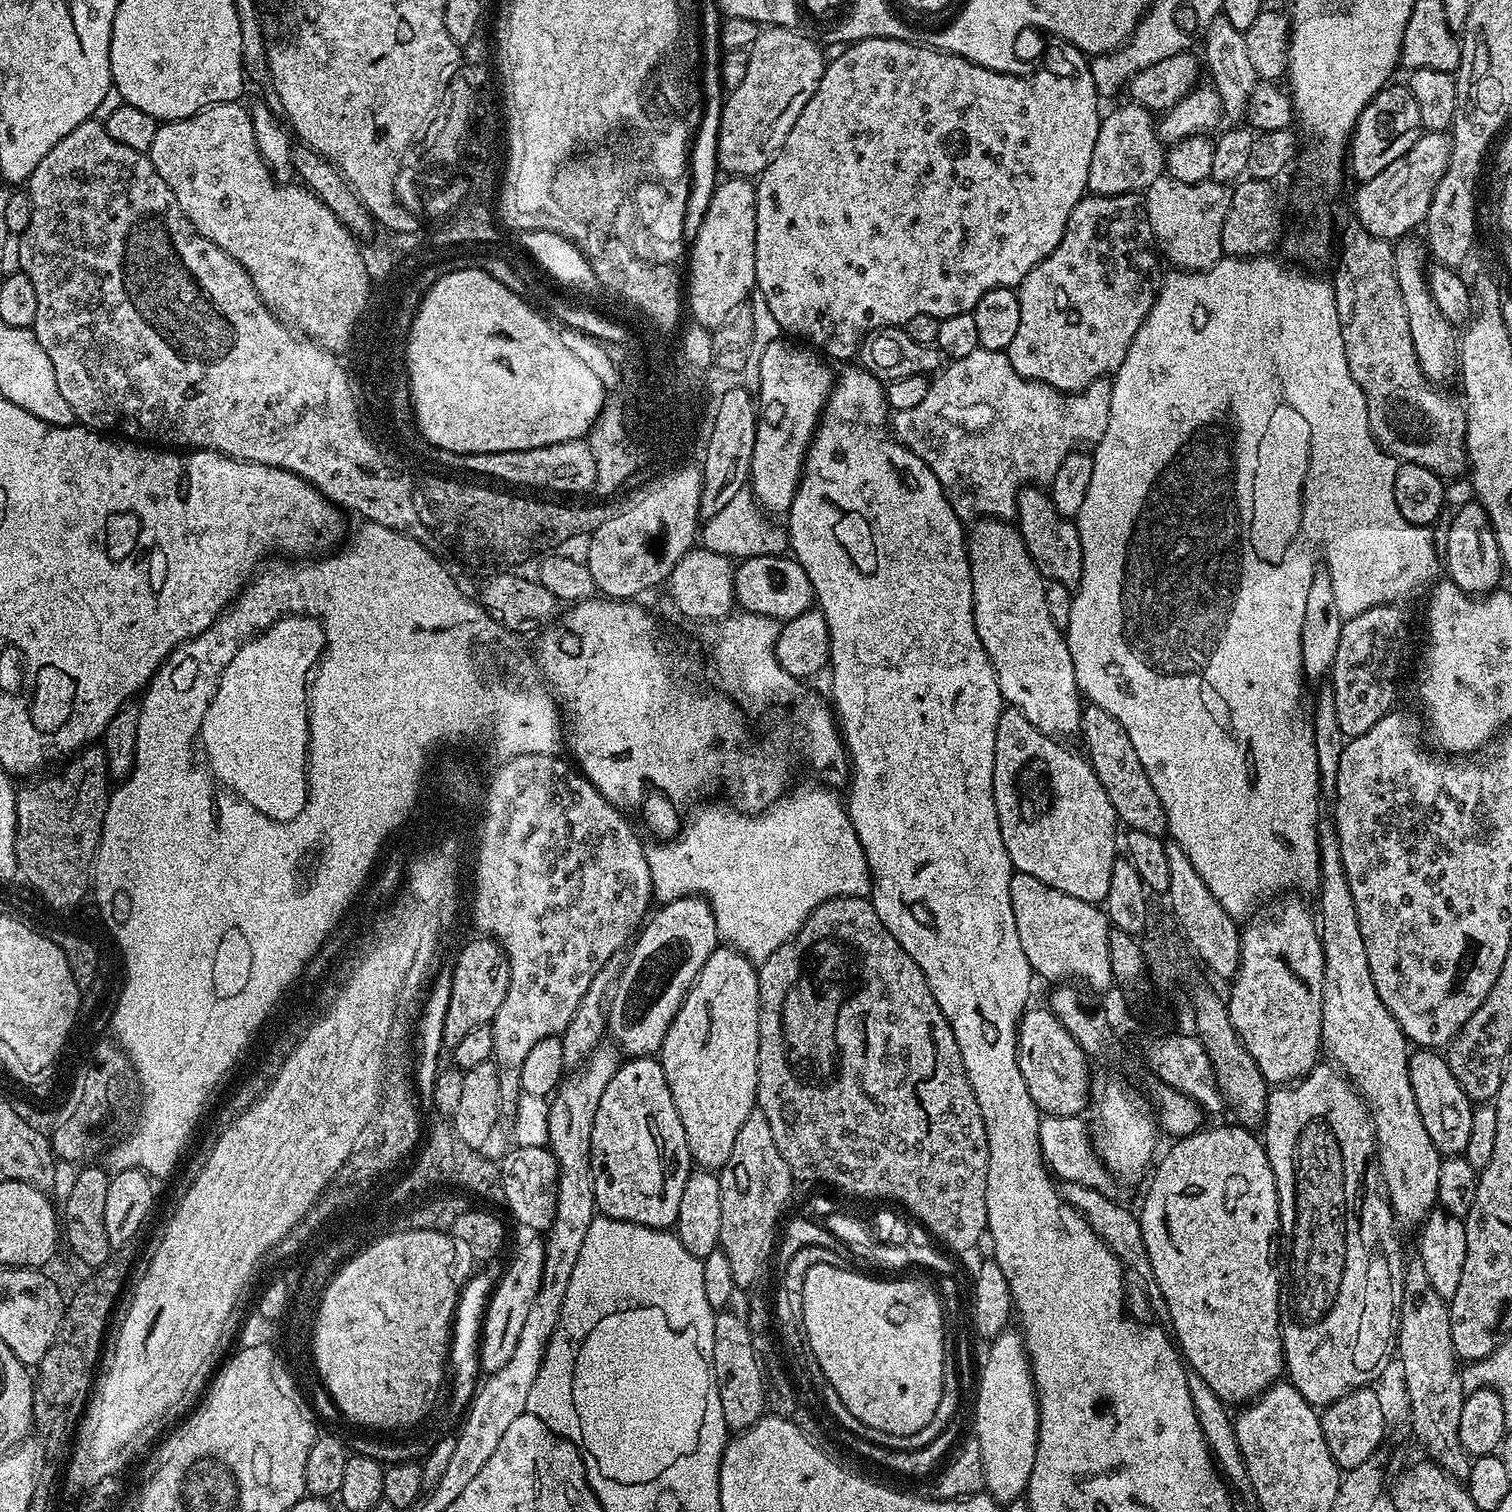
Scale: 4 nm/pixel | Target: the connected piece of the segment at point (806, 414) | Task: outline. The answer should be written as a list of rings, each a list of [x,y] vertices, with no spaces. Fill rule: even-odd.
[[[788,338],[770,342],[762,350],[762,362],[758,362],[760,391],[754,396],[758,411],[750,491],[765,513],[784,514],[792,505],[808,441],[834,383],[834,372],[823,362],[811,347]]]

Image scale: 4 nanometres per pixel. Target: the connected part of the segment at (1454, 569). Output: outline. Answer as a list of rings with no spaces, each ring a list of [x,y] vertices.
[[[1478,502],[1464,504],[1452,516],[1448,524],[1448,537],[1442,540],[1442,552],[1448,555],[1447,579],[1454,581],[1463,592],[1469,594],[1487,594],[1501,587],[1500,579],[1506,575],[1506,569],[1490,518]]]

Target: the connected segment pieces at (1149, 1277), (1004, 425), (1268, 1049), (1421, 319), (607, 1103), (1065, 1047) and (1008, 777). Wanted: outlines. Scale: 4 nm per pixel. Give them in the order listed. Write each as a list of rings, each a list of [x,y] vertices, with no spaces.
[[[1066,1180],[1061,1181],[1058,1187],[1060,1196],[1076,1212],[1083,1214],[1087,1223],[1108,1244],[1108,1247],[1119,1258],[1125,1269],[1129,1273],[1134,1272],[1143,1280],[1148,1302],[1155,1314],[1153,1317],[1159,1323],[1168,1323],[1169,1307],[1166,1306],[1166,1300],[1162,1297],[1162,1292],[1158,1289],[1156,1279],[1153,1276],[1149,1254],[1145,1248],[1145,1242],[1142,1240],[1139,1217],[1134,1212],[1131,1213],[1128,1209],[1110,1200],[1112,1198],[1109,1195],[1098,1192],[1093,1188],[1084,1187],[1080,1183],[1072,1183]]]
[[[982,347],[947,366],[948,369],[945,367],[935,377],[937,380],[929,383],[926,398],[918,406],[891,413],[890,428],[895,439],[930,466],[962,522],[981,518],[1011,521],[1016,515],[1016,498],[1025,486],[1051,485],[1054,474],[1058,474],[1058,468],[1071,452],[1094,446],[1106,434],[1106,422],[1110,422],[1111,379],[1095,380],[1079,394],[1065,394],[1049,384],[1024,380],[1010,366],[1007,351],[995,352]]]
[[[1284,904],[1253,924],[1245,923],[1240,941],[1240,969],[1230,981],[1232,993],[1226,996],[1228,1017],[1254,1058],[1262,1078],[1270,1086],[1288,1086],[1316,1067],[1322,1056],[1322,974],[1324,951],[1317,917],[1304,904]]]
[[[1408,234],[1395,241],[1392,249],[1394,274],[1398,282],[1398,290],[1402,298],[1402,306],[1406,310],[1406,322],[1410,326],[1410,342],[1414,342],[1414,354],[1418,358],[1418,366],[1426,379],[1433,385],[1444,386],[1447,380],[1455,381],[1458,376],[1458,332],[1451,322],[1438,310],[1438,302],[1428,289],[1426,269],[1430,264],[1430,253],[1423,239]]]
[[[625,1059],[612,1075],[598,1101],[598,1114],[594,1114],[590,1162],[594,1170],[594,1198],[599,1215],[665,1230],[675,1225],[678,1205],[682,1203],[682,1189],[686,1187],[689,1172],[693,1171],[694,1161],[686,1146],[686,1130],[682,1130],[682,1118],[678,1118],[659,1059]]]
[[[1032,1006],[1025,1011],[1016,1030],[1016,1049],[1026,1090],[1030,1090],[1037,1110],[1045,1116],[1080,1116],[1092,1092],[1092,1076],[1088,1073],[1090,1060],[1070,1030],[1066,1030],[1047,1007]]]
[[[1008,706],[1000,713],[996,741],[994,742],[994,774],[992,775],[994,806],[998,810],[998,826],[1002,830],[1002,842],[1006,846],[1006,854],[1010,854],[1010,862],[1015,871],[1030,874],[1034,878],[1038,878],[1038,882],[1046,882],[1046,886],[1050,886],[1054,890],[1062,890],[1062,894],[1070,894],[1070,898],[1082,898],[1082,902],[1090,902],[1100,906],[1103,905],[1106,898],[1106,890],[1110,890],[1110,870],[1114,870],[1114,862],[1118,859],[1116,811],[1102,786],[1102,782],[1094,774],[1091,763],[1079,751],[1077,751],[1078,753],[1071,752],[1064,744],[1067,743],[1042,734],[1042,730],[1035,728],[1017,708]]]

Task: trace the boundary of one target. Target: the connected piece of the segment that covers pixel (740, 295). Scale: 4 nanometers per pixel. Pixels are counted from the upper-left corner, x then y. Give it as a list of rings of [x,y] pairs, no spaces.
[[[724,178],[713,190],[708,209],[700,220],[700,229],[690,240],[690,259],[686,264],[686,308],[692,311],[691,319],[697,325],[711,330],[723,322],[734,306],[745,303],[755,288],[756,190],[751,179]]]

